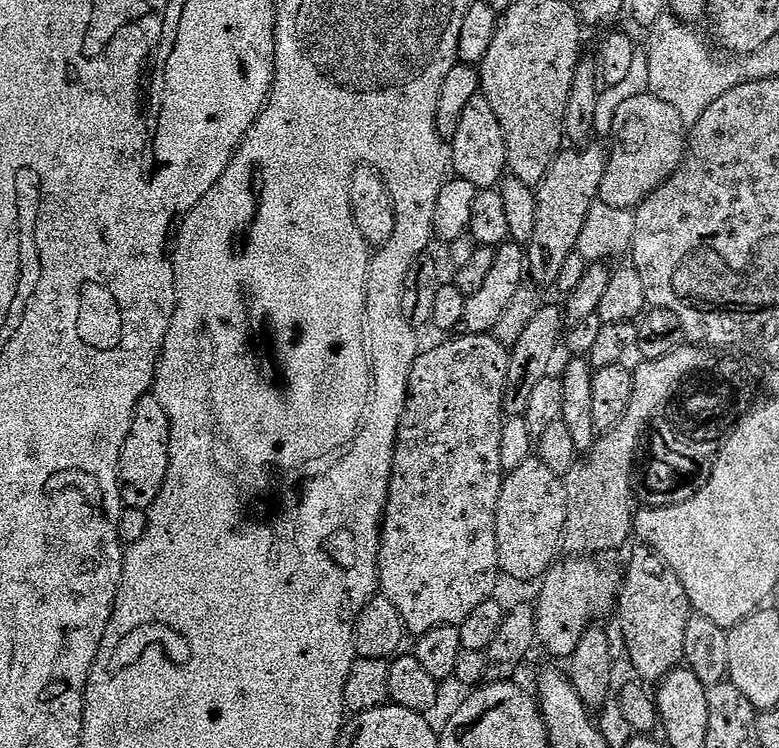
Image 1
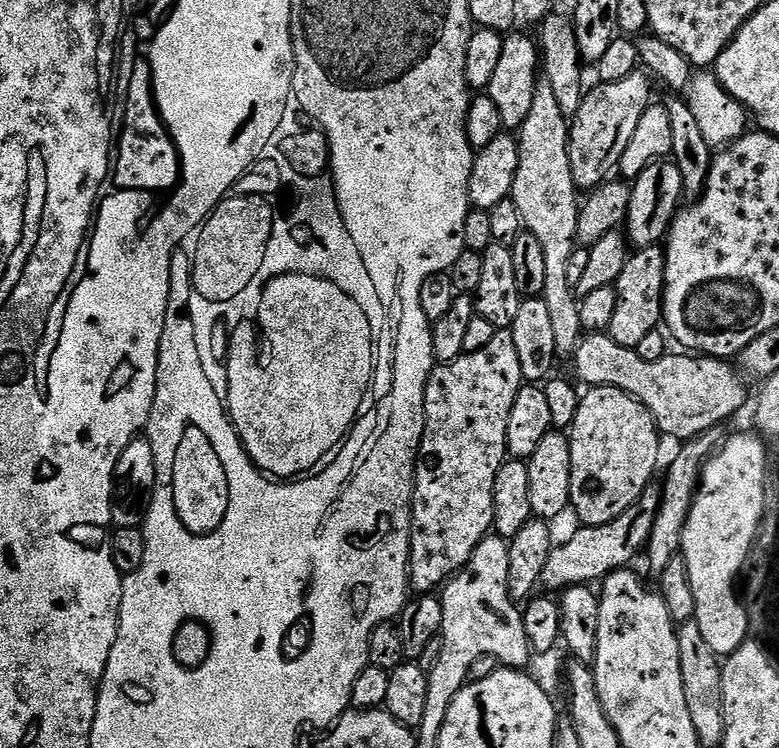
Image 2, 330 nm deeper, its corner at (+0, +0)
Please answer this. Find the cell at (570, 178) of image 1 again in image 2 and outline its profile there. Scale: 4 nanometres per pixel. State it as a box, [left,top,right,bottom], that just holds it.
[568,70,650,189]

